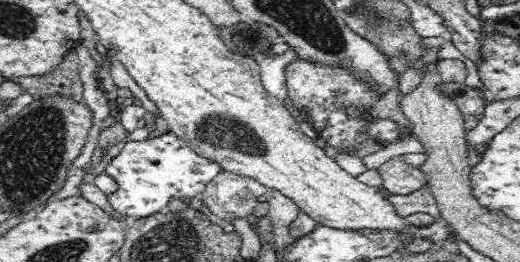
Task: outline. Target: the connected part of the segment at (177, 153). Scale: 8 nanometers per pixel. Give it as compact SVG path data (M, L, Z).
M161 130L143 141L125 141L119 155L105 167L105 175L117 182L117 190L106 196L112 209L119 215L143 219L153 213L166 211L170 199L199 196L222 170L219 164L197 155L173 132Z

